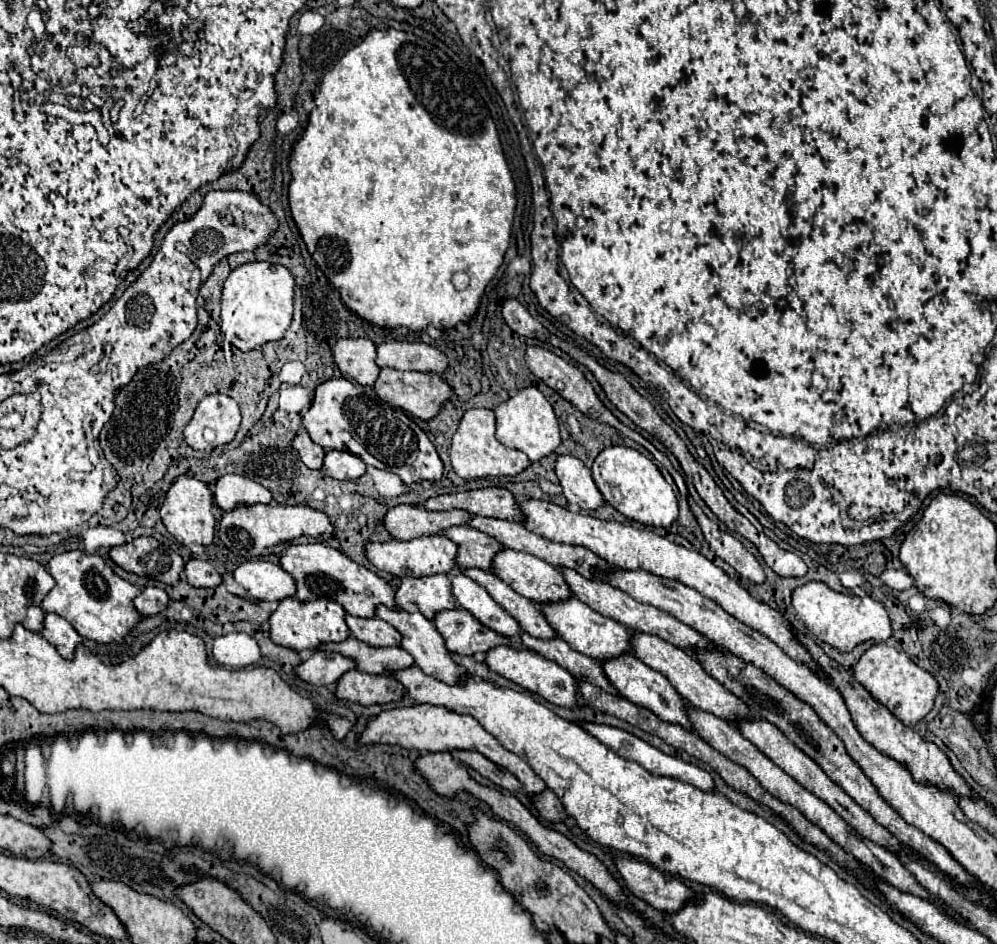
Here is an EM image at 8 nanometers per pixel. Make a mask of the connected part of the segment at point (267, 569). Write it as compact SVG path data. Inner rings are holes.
M269 560L243 562L233 572L233 578L247 590L247 596L255 600L283 600L297 592L295 578Z

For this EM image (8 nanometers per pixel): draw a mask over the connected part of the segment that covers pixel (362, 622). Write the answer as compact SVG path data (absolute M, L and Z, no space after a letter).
M347 616L347 626L351 634L375 648L387 648L387 646L401 646L401 634L387 622L379 618L355 618Z

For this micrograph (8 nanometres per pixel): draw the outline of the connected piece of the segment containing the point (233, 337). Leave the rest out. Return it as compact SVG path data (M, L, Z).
M247 262L237 266L223 284L221 332L239 350L253 350L271 340L283 338L293 316L295 280L285 266L271 262Z

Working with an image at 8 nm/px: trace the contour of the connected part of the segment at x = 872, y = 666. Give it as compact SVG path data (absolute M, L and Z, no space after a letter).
M885 642L871 646L861 660L857 662L853 676L859 684L865 686L865 690L877 700L881 702L891 714L895 714L905 726L915 726L919 720L923 720L931 708L933 702L937 698L939 692L939 684L937 680L925 672L923 668L919 668L905 650L901 650L899 646L887 646Z

